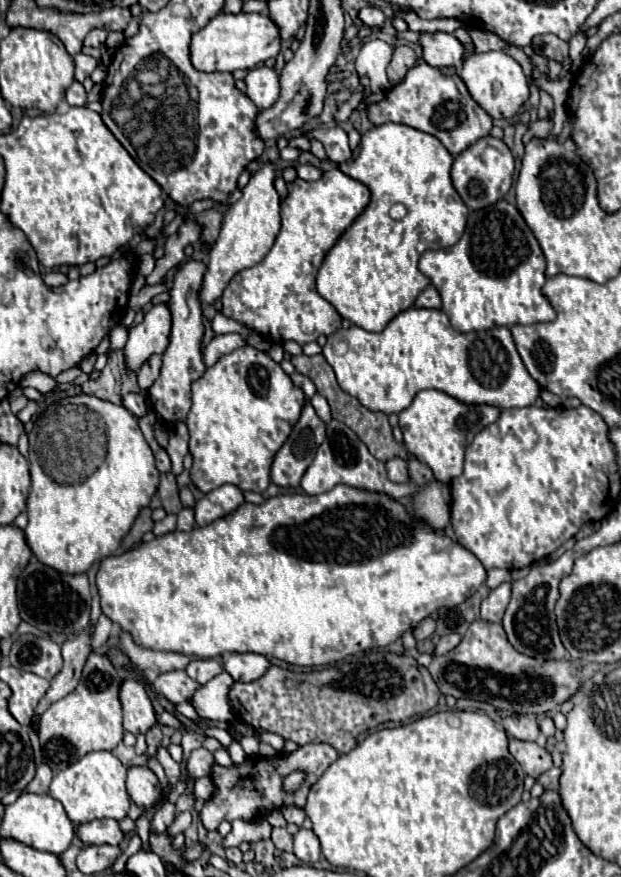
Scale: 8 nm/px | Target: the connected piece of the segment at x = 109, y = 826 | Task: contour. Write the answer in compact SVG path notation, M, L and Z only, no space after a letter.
M89 821L75 825L75 835L85 843L85 845L119 845L123 841L123 833L117 825L117 821Z

